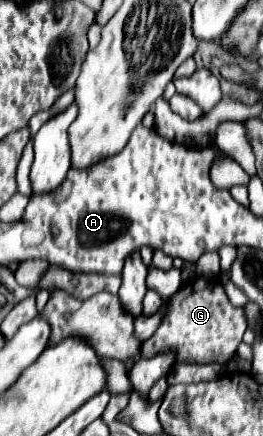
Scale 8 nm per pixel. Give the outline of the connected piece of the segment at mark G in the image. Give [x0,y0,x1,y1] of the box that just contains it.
[141,278,247,364]

